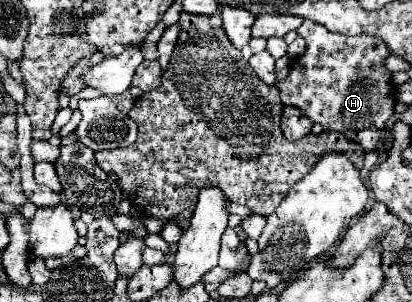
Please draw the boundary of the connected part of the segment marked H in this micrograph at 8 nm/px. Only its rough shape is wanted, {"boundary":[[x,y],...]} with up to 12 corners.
{"boundary":[[305,20],[275,86],[371,152],[395,114],[385,40]]}

